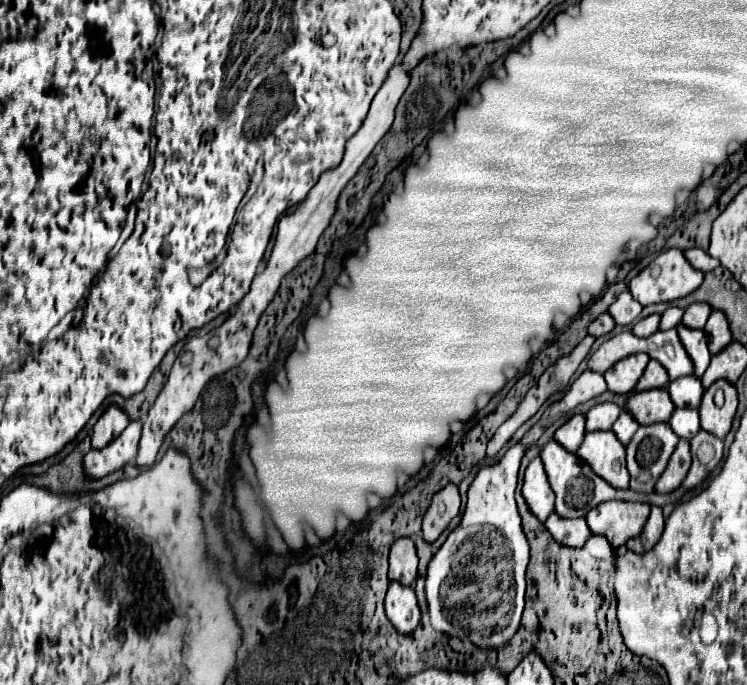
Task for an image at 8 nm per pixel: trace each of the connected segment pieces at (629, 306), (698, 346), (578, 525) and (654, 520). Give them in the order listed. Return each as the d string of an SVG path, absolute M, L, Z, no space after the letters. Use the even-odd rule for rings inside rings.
M623 292L611 306L609 306L609 314L615 318L615 322L619 326L625 326L625 324L631 324L639 312L641 312L641 304L631 296L631 292Z
M679 324L677 332L679 332L685 348L689 348L689 356L693 356L693 364L695 364L693 374L701 378L701 374L707 370L709 360L711 360L711 352L707 346L707 334L703 330L695 330L685 324Z
M553 514L549 516L545 526L549 528L551 536L565 546L583 546L591 536L591 530L585 518L563 518Z
M653 506L651 508L651 516L643 528L643 532L637 536L637 538L631 538L627 542L627 548L633 550L633 552L647 552L649 548L653 548L657 544L657 540L661 538L663 534L663 528L665 528L665 518L663 518L663 512L659 506Z

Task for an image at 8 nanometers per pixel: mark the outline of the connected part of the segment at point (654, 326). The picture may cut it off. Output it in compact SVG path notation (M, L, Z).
M651 314L651 316L643 318L641 322L637 322L637 324L633 326L633 334L639 336L639 338L651 336L653 332L659 330L659 320L661 320L661 314Z

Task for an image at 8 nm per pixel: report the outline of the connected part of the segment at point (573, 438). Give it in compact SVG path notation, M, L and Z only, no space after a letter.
M575 414L569 422L565 422L553 436L555 440L561 442L561 446L565 446L569 452L577 452L583 438L585 438L585 416L583 414Z

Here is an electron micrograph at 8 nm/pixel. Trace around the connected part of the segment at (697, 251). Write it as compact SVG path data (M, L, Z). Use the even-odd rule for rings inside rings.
M689 248L689 250L685 250L685 256L687 256L687 260L693 262L693 266L695 266L697 270L701 270L701 272L711 272L711 270L715 270L715 268L719 266L719 260L711 258L711 256L709 256L705 250L701 250L701 248Z

